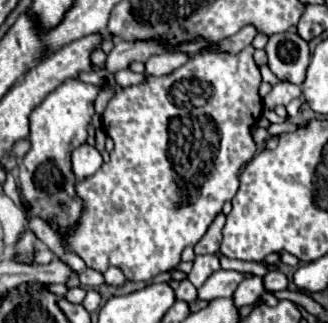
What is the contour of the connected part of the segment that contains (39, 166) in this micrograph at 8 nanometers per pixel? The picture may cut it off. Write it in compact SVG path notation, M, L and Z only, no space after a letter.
M69 78L29 114L31 150L19 160L19 188L23 200L31 206L31 214L59 224L59 236L67 228L73 228L81 214L81 198L75 192L77 180L71 170L71 152L87 140L87 126L95 114L93 100L99 92L101 88L95 84Z

